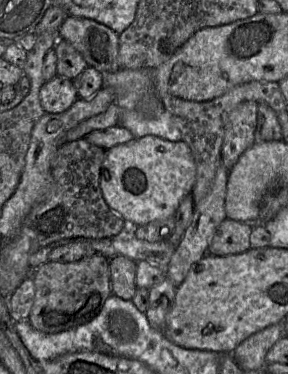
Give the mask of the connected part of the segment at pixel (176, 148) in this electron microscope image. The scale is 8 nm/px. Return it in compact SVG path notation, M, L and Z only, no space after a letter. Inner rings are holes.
M147 135L116 145L105 154L100 187L107 205L135 227L173 217L182 200L192 193L197 167L189 146L182 141Z

